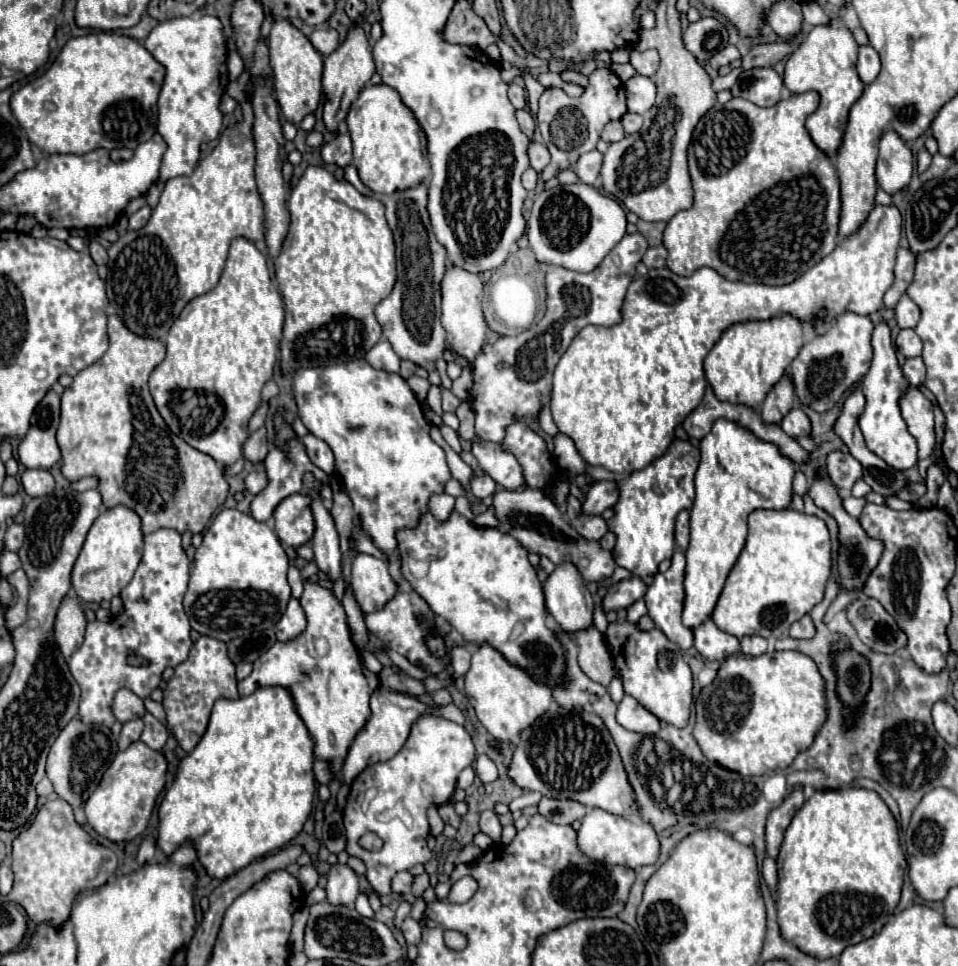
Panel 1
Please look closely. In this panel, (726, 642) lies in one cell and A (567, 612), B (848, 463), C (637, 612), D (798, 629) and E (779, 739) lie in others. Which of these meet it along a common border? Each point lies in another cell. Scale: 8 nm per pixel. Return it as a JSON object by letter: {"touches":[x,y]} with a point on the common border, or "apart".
{"A":"apart","B":"apart","C":"apart","D":"apart","E":{"touches":[728,656]}}

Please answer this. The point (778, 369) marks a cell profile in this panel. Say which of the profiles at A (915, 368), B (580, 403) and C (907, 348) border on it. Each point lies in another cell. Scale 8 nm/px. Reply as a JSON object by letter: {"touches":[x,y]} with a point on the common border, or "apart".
{"A":"apart","B":{"touches":[741,322]},"C":"apart"}

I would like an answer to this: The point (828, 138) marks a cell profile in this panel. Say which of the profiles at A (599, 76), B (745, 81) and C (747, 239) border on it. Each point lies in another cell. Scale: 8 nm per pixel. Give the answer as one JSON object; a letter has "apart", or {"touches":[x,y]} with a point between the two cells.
{"A":"apart","B":{"touches":[783,83]},"C":{"touches":[808,116]}}

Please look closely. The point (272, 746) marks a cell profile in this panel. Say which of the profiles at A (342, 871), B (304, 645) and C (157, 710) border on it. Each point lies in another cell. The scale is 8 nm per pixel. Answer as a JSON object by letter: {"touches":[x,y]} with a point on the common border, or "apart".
{"A":"apart","B":{"touches":[295,707]},"C":"apart"}

